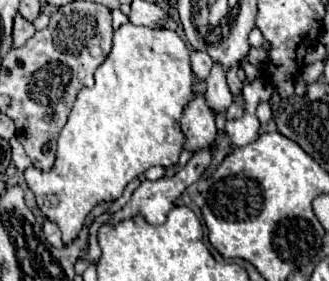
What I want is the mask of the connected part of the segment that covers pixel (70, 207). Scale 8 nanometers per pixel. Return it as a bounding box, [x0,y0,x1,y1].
[25,24,193,244]

